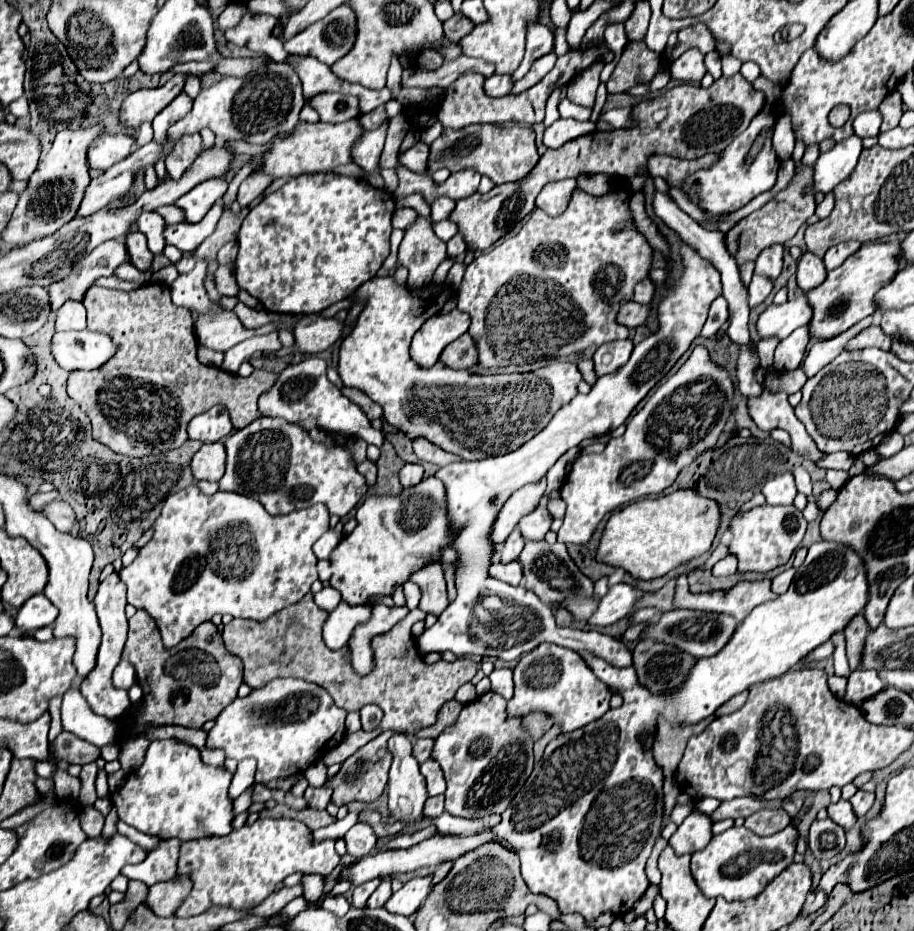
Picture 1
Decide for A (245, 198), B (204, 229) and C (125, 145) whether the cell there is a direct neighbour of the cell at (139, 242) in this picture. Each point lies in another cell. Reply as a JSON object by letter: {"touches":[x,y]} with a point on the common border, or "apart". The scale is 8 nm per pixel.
{"A":"apart","B":"apart","C":"apart"}

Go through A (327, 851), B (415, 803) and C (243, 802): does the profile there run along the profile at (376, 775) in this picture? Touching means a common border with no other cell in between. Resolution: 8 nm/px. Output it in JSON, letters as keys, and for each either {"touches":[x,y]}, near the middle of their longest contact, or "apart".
{"A":"apart","B":{"touches":[391,761]},"C":"apart"}

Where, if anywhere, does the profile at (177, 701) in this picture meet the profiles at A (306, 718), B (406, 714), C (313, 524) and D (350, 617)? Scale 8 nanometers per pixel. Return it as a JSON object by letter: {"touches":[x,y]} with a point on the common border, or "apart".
{"A":{"touches":[226,706]},"B":{"touches":[233,654]},"C":{"touches":[161,635]},"D":"apart"}

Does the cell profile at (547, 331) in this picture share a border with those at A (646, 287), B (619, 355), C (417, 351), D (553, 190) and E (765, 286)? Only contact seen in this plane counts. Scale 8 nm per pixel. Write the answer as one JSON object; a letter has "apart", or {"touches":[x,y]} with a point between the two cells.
{"A":{"touches":[634,286]},"B":{"touches":[611,341]},"C":{"touches":[469,314]},"D":{"touches":[563,211]},"E":"apart"}

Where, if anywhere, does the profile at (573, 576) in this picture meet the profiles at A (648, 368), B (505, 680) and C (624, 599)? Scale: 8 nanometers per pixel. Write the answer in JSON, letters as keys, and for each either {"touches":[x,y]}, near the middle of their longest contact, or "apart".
{"A":{"touches":[535,594]},"B":"apart","C":{"touches":[594,609]}}

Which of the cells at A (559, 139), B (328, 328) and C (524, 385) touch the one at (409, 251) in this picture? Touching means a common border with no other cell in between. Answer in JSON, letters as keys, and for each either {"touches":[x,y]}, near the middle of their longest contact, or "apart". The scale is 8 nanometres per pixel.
{"A":"apart","B":"apart","C":{"touches":[418,286]}}

